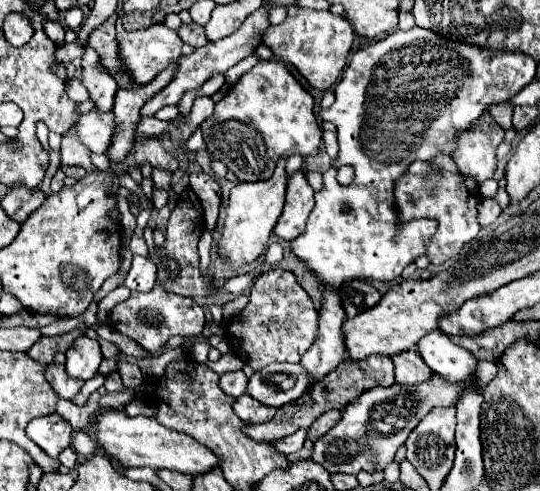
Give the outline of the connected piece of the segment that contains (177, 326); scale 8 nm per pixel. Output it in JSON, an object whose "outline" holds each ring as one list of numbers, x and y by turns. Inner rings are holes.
{"outline":[[157,283,149,293,131,293,127,301,115,305,111,311,111,327,153,353,157,353,171,335,199,335,203,325,205,313,195,299,169,293,161,283]]}

